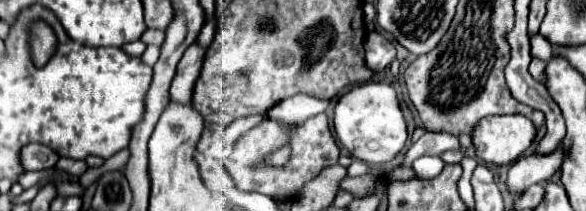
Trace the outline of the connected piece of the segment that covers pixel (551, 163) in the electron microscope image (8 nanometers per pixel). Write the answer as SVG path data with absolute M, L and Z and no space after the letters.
M560 148L550 156L534 156L534 154L520 156L508 172L508 180L506 180L508 192L522 194L532 184L544 184L554 176L556 170L560 170L560 166L562 166Z

